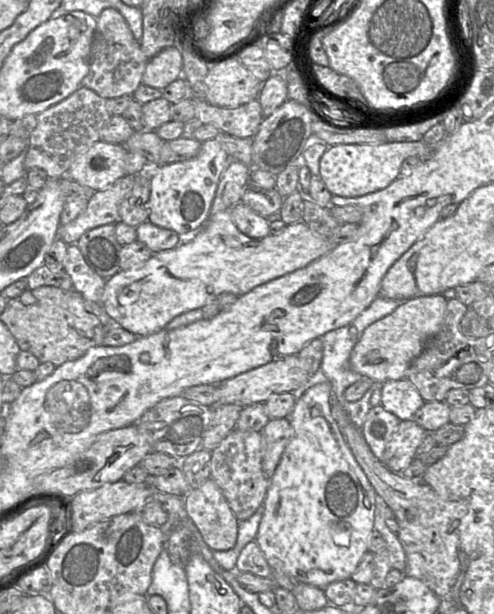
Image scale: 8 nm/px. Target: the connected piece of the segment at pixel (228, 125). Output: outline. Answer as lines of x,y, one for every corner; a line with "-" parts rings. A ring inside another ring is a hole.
191,92
195,118
201,124
210,124
219,132
239,138
253,138
263,120
262,109
257,99
237,108
221,108
209,104

